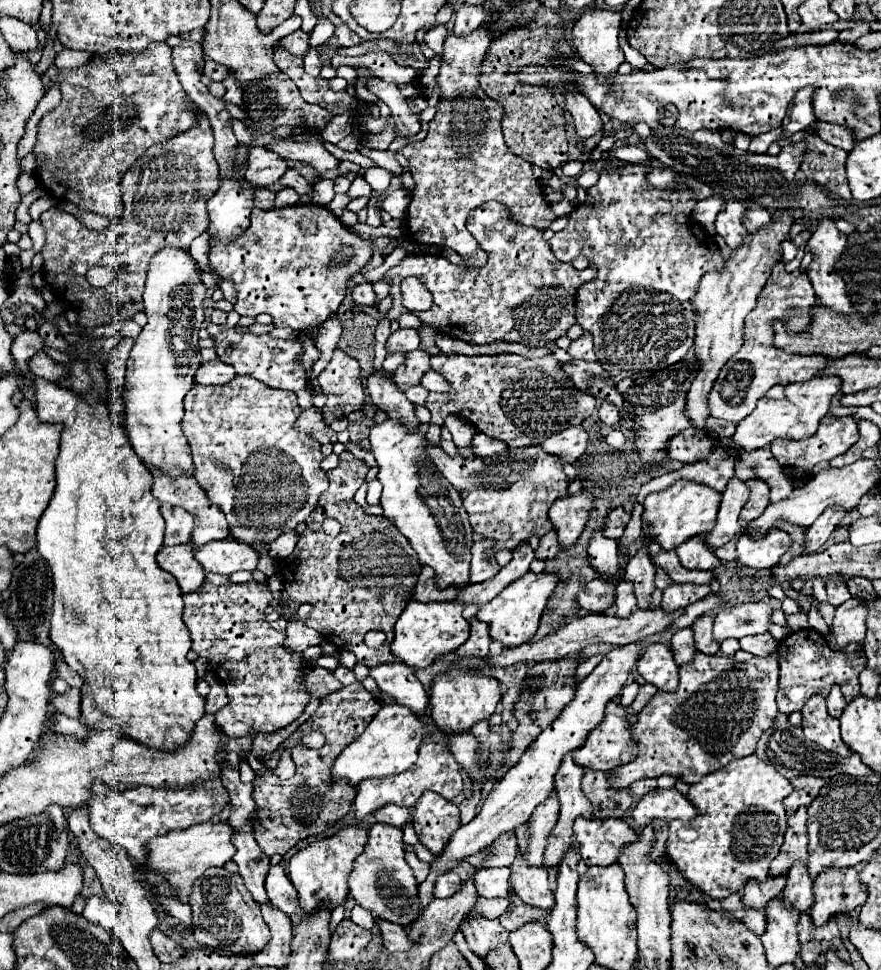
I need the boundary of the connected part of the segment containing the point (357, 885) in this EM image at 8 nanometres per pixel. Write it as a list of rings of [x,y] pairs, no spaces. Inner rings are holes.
[[[373,824],[369,830],[369,840],[363,854],[355,860],[355,866],[349,874],[349,894],[355,898],[357,904],[367,908],[371,914],[409,926],[419,916],[419,898],[417,898],[417,880],[413,870],[407,866],[405,858],[405,844],[403,832],[397,826],[387,824]]]

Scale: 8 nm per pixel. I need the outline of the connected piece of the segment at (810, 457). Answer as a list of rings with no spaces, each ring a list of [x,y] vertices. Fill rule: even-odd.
[[[829,414],[821,420],[819,430],[805,440],[777,438],[771,444],[771,454],[779,460],[781,466],[791,466],[791,468],[797,468],[801,472],[811,472],[817,462],[833,460],[835,456],[845,454],[857,440],[859,440],[859,432],[857,432],[857,420],[853,416],[833,416],[833,414]]]

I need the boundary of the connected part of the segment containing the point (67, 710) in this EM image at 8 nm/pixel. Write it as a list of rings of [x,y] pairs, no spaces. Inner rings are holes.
[[[71,688],[69,692],[55,696],[51,704],[57,708],[57,712],[69,716],[69,718],[81,718],[81,690]]]

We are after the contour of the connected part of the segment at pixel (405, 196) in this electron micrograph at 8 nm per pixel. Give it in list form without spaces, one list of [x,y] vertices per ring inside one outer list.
[[[399,188],[399,190],[389,192],[381,200],[381,210],[385,208],[385,212],[389,212],[391,218],[403,218],[409,202],[411,202],[411,192],[405,190],[405,188]]]

